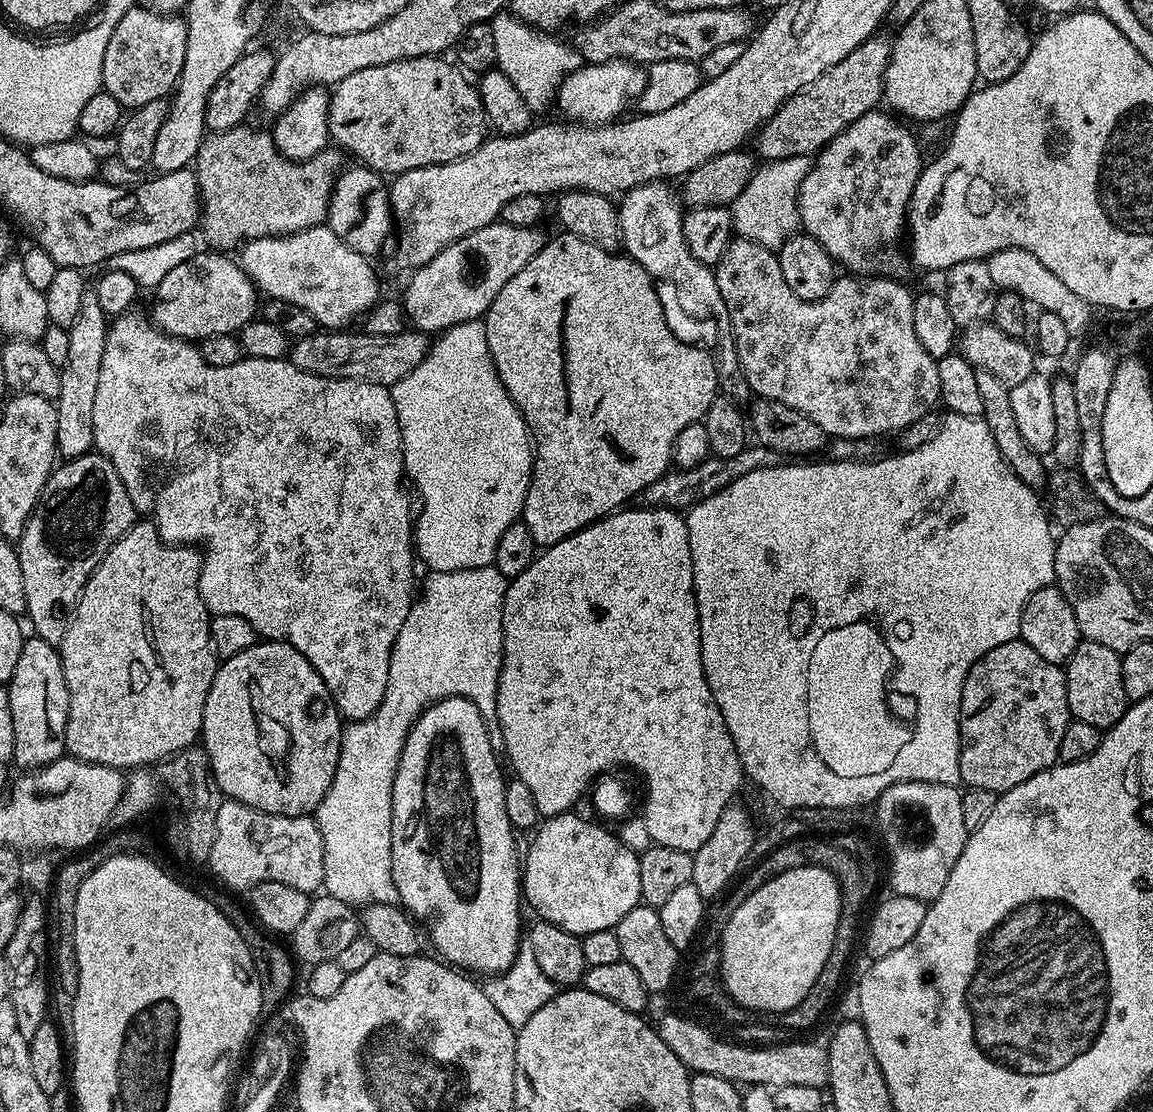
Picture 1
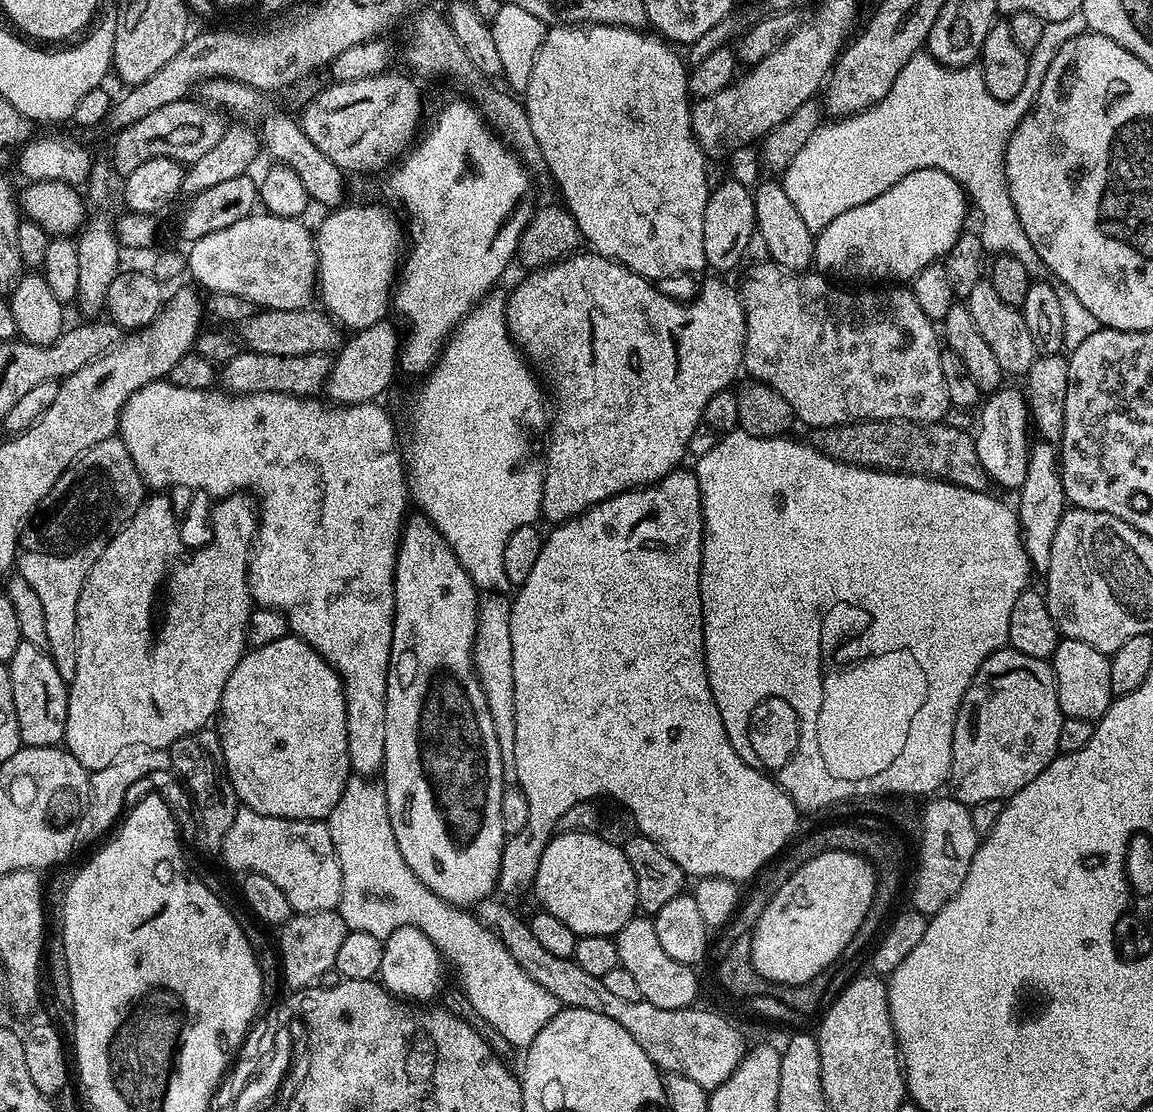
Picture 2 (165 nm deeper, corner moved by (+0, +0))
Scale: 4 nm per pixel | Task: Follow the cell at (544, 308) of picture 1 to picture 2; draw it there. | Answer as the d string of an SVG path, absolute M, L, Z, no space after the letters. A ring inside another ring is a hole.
M581 250L565 259L557 260L555 264L550 264L547 268L529 271L525 276L528 277L506 296L508 332L516 341L517 348L538 369L550 393L551 403L552 400L556 403L556 417L552 420L552 437L548 440L548 452L546 448L546 455L542 460L544 489L540 510L545 521L548 519L552 520L551 522L563 522L573 520L575 516L583 514L587 508L593 508L595 504L601 504L612 496L631 492L633 488L643 488L654 484L663 476L668 476L681 467L680 459L689 455L690 434L694 434L694 430L704 419L706 402L710 402L714 394L729 391L741 375L746 346L746 318L740 301L740 293L733 285L731 288L724 281L727 279L712 278L716 280L706 281L701 286L700 293L689 304L683 304L682 301L659 292L653 281L638 275L634 270L630 270L624 264L619 264L609 256L600 255L595 250Z

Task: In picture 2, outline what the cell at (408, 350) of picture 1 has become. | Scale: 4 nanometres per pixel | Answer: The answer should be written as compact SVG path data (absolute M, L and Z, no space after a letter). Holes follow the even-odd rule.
M242 350L239 355L230 358L218 372L218 380L229 393L281 392L287 396L312 398L325 387L330 375L330 360L325 353L302 354L301 356L279 356L262 354L251 350Z

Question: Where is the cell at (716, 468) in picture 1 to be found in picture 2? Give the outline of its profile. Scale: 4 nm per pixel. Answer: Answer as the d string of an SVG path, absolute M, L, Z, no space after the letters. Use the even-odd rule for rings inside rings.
M859 420L858 422L850 422L849 424L839 424L838 426L830 426L829 428L811 429L810 443L824 456L829 456L831 460L837 460L843 464L853 464L855 468L875 468L878 472L905 472L907 476L933 476L936 480L949 480L951 484L958 484L963 488L969 488L975 492L987 492L990 488L990 481L986 470L982 466L982 462L978 462L978 450L976 449L976 441L972 432L963 432L962 430L954 430L954 426L943 422L935 424L923 424L921 420Z

